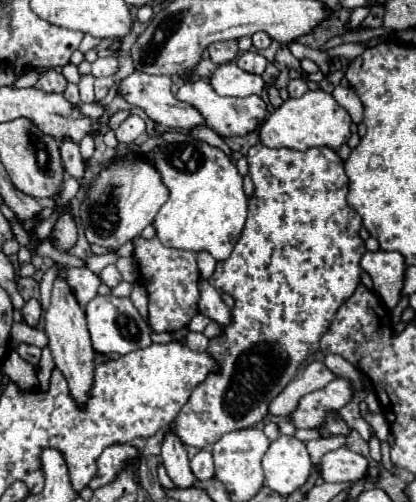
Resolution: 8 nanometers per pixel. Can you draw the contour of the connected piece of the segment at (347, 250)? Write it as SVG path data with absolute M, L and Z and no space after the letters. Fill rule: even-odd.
M256 144L256 146L252 146L248 150L246 160L248 160L248 166L250 166L250 178L252 178L254 188L256 188L254 190L254 198L248 200L248 220L246 220L242 236L240 236L238 244L234 246L230 258L224 260L224 262L218 262L216 272L214 272L214 288L218 292L228 292L236 300L236 304L232 308L232 324L224 328L224 336L222 338L210 340L210 348L208 348L208 352L220 362L222 372L220 374L210 374L206 378L206 382L202 382L200 386L196 386L194 392L192 392L192 396L190 396L190 400L184 404L184 408L180 410L180 414L168 426L168 430L174 432L186 446L196 446L200 450L202 448L210 448L210 444L218 442L228 432L250 428L250 426L256 426L258 422L262 422L262 418L268 414L270 400L294 378L296 368L300 366L300 362L306 360L308 354L312 354L312 352L318 350L318 342L320 342L322 334L328 330L330 322L334 320L338 308L358 288L360 274L362 274L362 268L360 268L358 262L360 262L362 254L366 252L364 240L360 238L359 234L362 228L362 220L360 216L356 216L356 212L350 208L350 204L346 200L346 196L348 196L348 176L344 172L344 162L342 162L342 158L338 156L336 150L324 146L324 148L308 148L306 152L298 152L298 150L272 150L272 148L266 148L262 144Z

